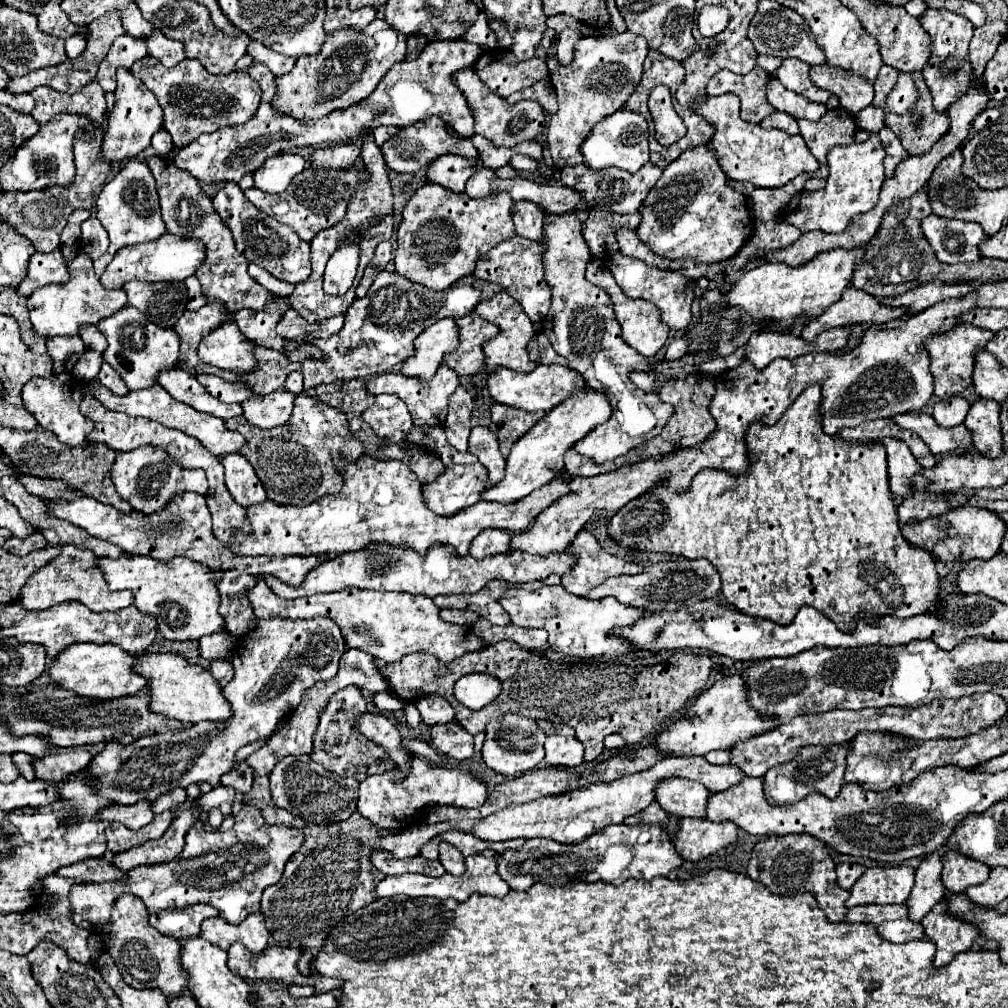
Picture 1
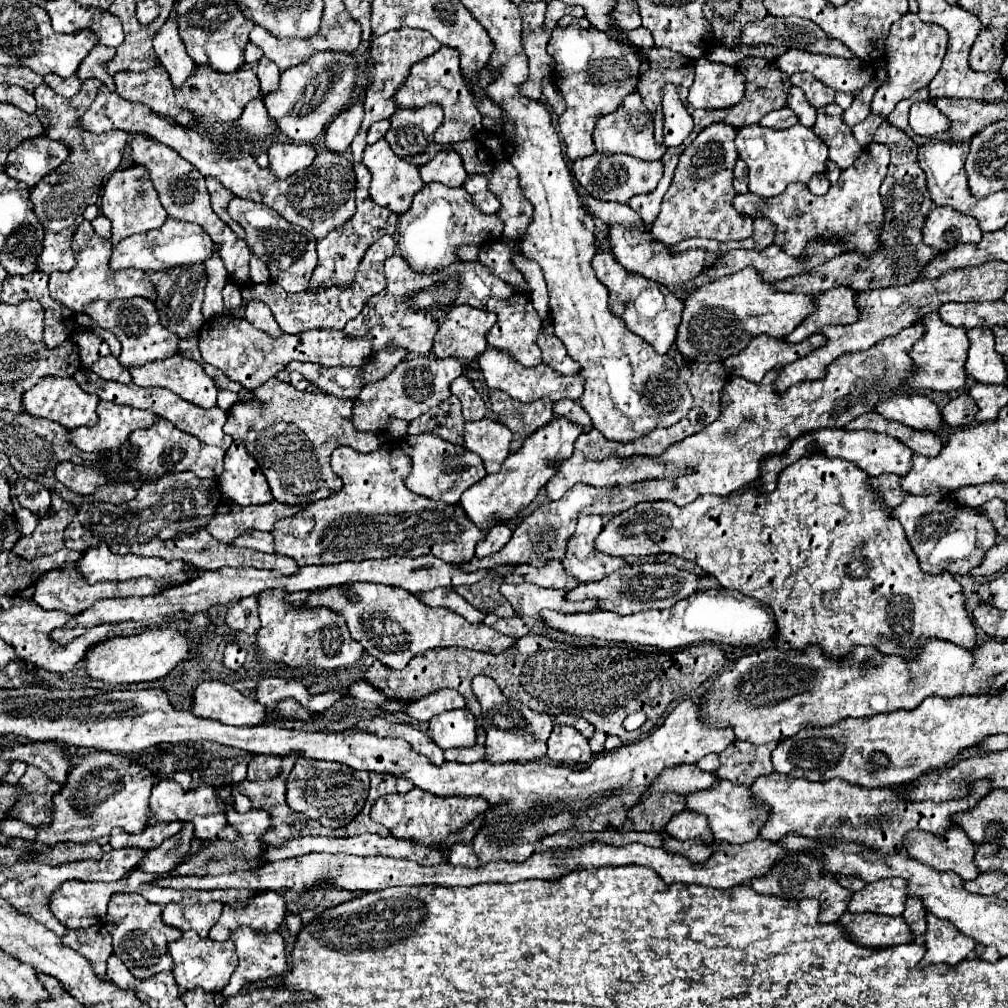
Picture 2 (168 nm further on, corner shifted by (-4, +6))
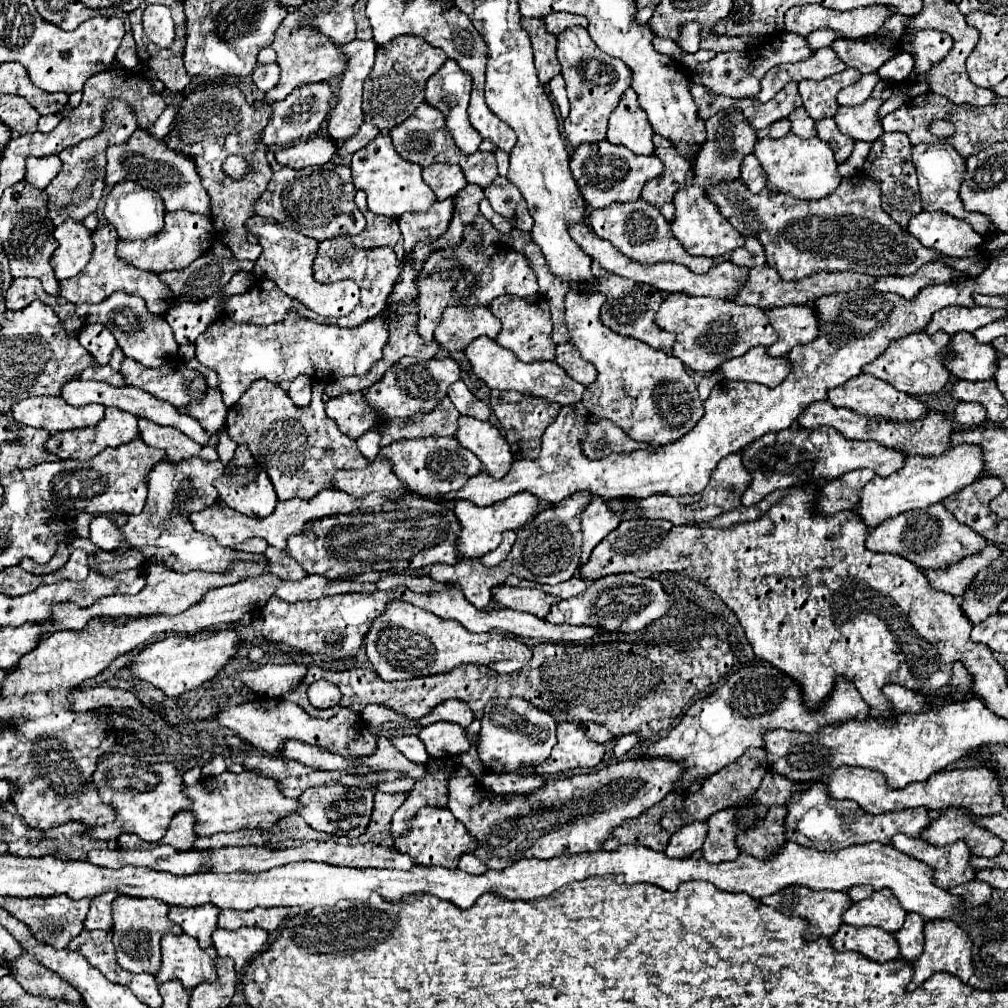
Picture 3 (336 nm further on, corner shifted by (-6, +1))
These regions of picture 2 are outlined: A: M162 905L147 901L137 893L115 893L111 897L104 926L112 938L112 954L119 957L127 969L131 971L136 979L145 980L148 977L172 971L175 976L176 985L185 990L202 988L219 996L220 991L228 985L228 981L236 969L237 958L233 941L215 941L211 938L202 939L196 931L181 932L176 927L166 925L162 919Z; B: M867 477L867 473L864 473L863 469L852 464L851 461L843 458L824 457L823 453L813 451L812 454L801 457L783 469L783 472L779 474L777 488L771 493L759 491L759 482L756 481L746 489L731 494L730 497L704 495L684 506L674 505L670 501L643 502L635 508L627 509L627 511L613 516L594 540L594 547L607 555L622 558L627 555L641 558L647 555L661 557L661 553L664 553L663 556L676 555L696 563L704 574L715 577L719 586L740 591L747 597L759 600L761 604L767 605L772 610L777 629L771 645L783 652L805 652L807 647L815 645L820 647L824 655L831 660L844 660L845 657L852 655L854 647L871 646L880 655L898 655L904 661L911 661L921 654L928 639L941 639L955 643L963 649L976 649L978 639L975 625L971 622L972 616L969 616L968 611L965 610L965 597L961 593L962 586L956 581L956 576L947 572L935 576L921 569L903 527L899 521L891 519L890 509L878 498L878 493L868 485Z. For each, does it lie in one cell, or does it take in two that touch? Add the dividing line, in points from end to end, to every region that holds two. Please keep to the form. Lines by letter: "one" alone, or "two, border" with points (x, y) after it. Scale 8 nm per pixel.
A: two, border (183, 932), (179, 938), (171, 940), (166, 945), (173, 963), (172, 970)
B: one

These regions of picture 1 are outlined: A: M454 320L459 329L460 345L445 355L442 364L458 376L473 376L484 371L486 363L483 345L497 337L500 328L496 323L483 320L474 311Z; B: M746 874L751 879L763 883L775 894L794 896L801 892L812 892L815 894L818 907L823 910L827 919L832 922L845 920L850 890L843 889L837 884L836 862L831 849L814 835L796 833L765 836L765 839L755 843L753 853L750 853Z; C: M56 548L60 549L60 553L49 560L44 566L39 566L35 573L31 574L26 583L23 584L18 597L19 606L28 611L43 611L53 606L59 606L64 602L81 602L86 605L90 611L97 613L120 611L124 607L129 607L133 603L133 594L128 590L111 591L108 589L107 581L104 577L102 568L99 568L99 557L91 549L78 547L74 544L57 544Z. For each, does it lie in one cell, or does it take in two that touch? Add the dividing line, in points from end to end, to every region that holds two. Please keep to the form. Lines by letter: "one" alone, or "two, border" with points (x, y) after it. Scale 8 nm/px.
A: one
B: one
C: one

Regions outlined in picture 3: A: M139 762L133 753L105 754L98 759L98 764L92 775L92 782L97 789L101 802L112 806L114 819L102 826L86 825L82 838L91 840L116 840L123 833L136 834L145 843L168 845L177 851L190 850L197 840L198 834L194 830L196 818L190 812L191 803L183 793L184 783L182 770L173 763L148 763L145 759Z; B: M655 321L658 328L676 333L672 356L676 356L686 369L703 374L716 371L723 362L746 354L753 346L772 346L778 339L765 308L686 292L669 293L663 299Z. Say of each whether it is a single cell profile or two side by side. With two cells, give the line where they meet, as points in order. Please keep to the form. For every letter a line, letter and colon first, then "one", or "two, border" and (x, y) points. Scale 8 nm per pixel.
A: two, border (189, 809), (182, 809), (170, 820), (159, 843)
B: one

